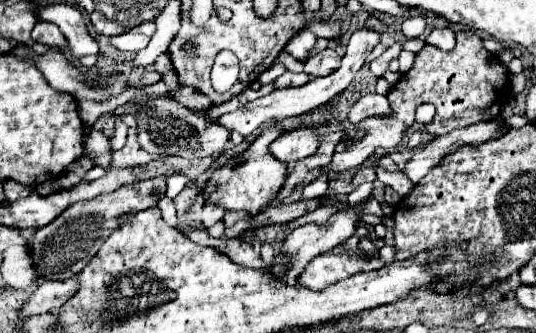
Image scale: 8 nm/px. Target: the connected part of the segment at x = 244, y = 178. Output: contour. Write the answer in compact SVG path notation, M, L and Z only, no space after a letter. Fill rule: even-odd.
M270 126L264 128L262 134L250 144L250 148L230 164L218 168L206 186L202 188L202 196L206 202L214 202L216 206L222 206L224 210L246 210L250 216L256 216L262 212L278 194L278 190L284 184L284 174L286 174L286 164L278 162L276 158L270 156L268 146L282 134L280 126ZM232 164L240 164L240 168L232 168Z

